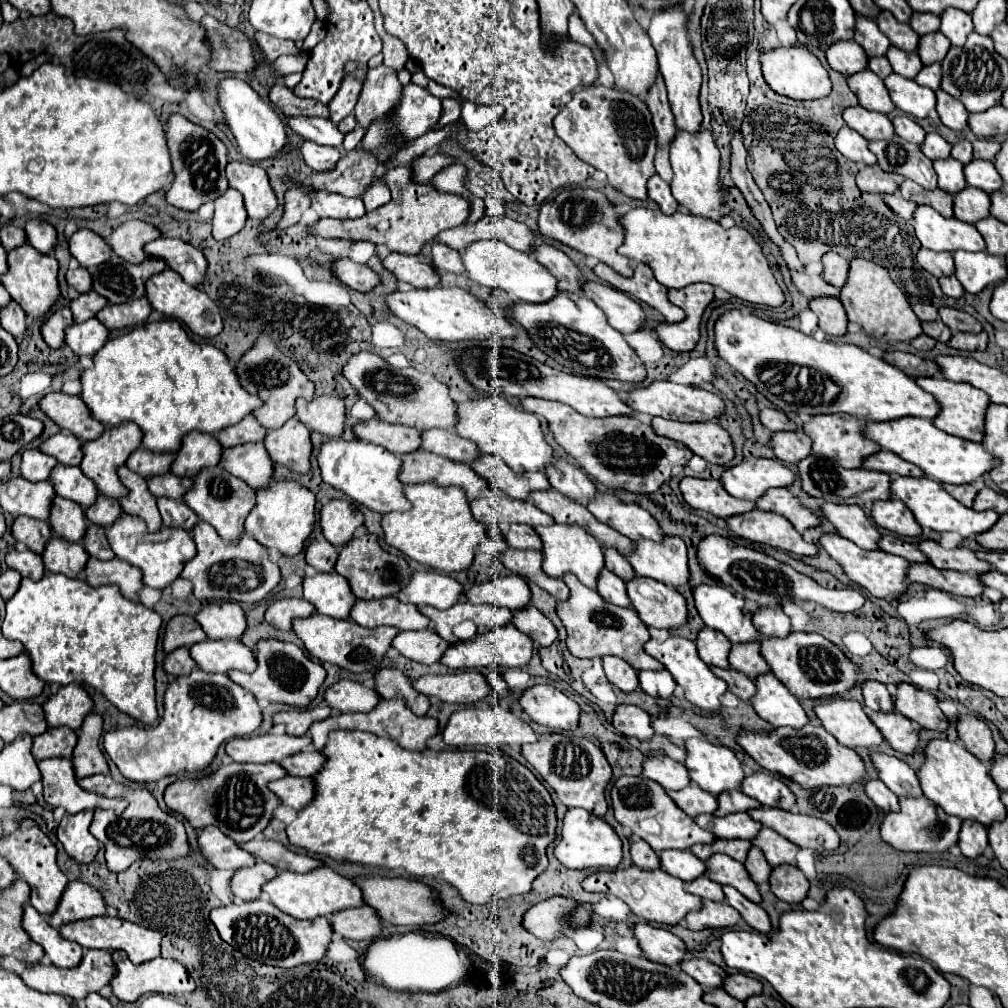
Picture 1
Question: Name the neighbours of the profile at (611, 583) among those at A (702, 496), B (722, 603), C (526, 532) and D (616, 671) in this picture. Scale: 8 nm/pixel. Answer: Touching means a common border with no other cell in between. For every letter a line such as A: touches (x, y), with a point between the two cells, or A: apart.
A: apart
B: apart
C: apart
D: apart

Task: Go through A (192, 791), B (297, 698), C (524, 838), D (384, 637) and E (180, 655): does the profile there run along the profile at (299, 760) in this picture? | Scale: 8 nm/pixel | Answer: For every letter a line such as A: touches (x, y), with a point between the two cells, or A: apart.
A: touches (284, 768)
B: apart
C: touches (323, 765)
D: apart
E: apart

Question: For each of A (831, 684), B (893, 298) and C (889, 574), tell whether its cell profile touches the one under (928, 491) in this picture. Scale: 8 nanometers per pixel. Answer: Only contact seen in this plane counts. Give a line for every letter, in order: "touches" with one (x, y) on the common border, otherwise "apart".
A: apart
B: apart
C: apart

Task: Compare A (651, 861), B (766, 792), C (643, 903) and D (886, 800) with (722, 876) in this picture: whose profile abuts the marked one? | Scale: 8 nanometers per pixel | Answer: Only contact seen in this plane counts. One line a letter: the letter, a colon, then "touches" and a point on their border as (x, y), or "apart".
A: apart
B: apart
C: apart
D: apart

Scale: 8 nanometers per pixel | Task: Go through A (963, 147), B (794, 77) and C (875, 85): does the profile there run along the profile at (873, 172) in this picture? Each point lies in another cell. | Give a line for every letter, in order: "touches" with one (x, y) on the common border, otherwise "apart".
A: apart
B: apart
C: apart

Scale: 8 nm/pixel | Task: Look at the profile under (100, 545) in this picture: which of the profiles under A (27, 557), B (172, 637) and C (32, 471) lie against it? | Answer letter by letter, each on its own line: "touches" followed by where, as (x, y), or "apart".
A: apart
B: apart
C: apart

